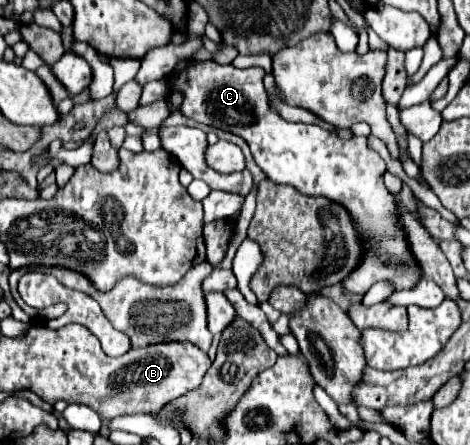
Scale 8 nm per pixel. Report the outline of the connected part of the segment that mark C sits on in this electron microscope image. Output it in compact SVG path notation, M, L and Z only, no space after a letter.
M200 62L200 64L186 68L180 76L186 76L184 80L180 80L180 88L186 88L186 98L184 98L180 110L188 118L192 118L200 124L208 124L208 126L228 130L228 132L242 136L250 144L256 164L262 168L262 172L274 184L288 184L306 196L322 196L322 198L338 202L340 206L346 208L346 212L350 214L350 218L360 234L360 242L362 242L364 250L362 250L362 258L360 258L358 266L342 280L344 290L364 296L372 284L390 282L394 286L394 292L398 292L402 288L410 290L422 280L422 268L410 250L410 242L408 242L406 230L400 220L398 198L394 194L390 194L382 182L382 176L386 172L384 160L374 150L366 148L366 138L354 136L352 140L340 140L336 134L322 130L320 126L292 124L288 120L284 120L280 116L280 112L270 106L268 90L262 84L262 78L264 78L262 68L254 68L254 66L252 68L234 68L234 66L222 66L216 62Z

